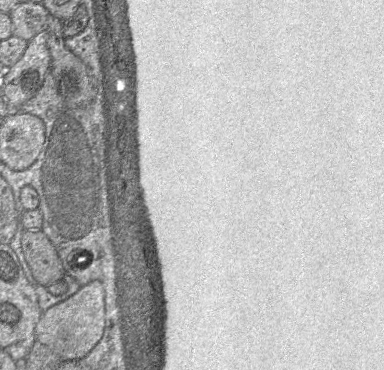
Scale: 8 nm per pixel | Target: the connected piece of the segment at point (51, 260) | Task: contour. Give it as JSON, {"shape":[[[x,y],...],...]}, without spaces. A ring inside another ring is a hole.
{"shape":[[[25,231],[21,238],[21,247],[38,285],[48,287],[56,282],[64,282],[65,276],[69,276],[54,246],[42,231]]]}

